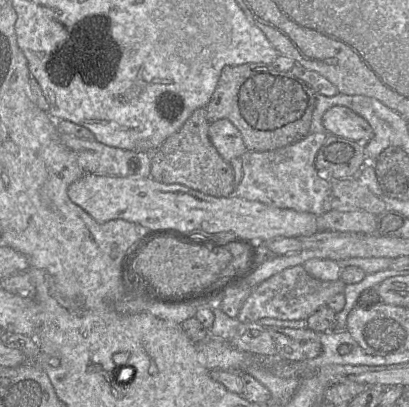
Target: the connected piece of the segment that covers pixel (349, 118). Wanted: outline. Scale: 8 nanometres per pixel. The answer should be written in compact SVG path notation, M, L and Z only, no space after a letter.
M342 105L330 107L322 117L327 133L359 143L368 142L373 136L370 124L360 115Z

